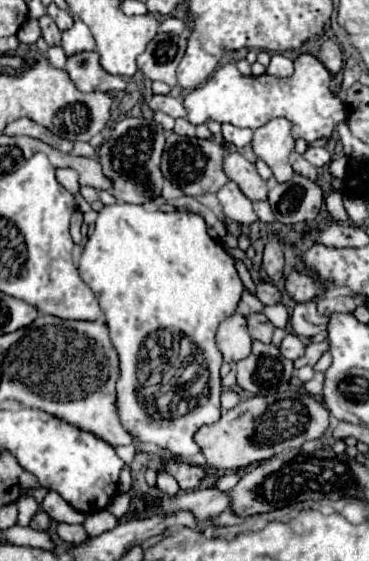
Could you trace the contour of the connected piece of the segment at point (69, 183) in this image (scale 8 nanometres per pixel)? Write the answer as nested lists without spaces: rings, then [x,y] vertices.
[[[68,167],[56,169],[56,177],[58,177],[58,183],[66,187],[70,193],[78,193],[78,173],[74,169],[68,169]]]

